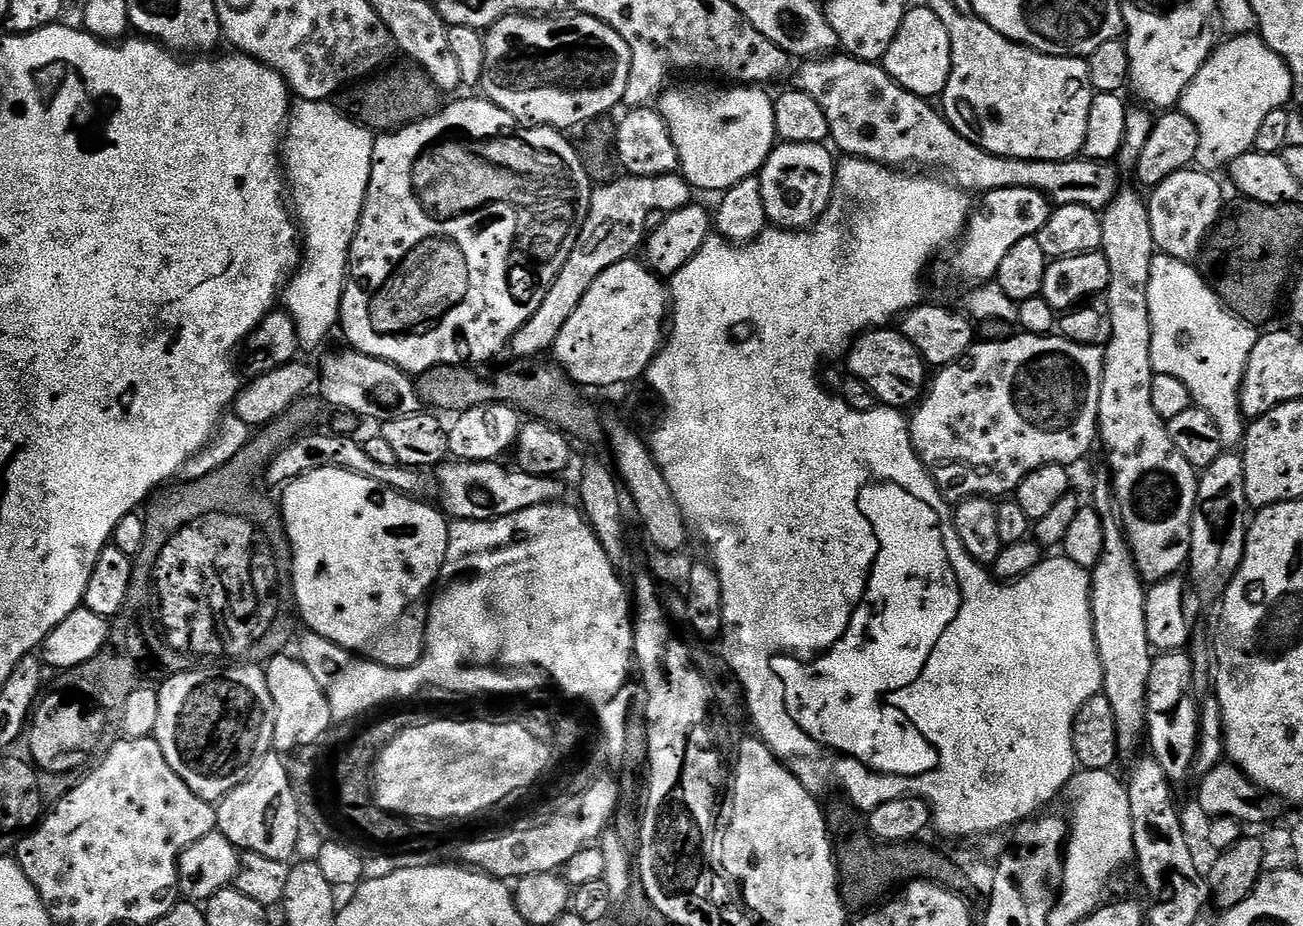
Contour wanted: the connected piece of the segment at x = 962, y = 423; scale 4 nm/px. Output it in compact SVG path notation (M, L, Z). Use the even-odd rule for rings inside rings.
M1059 334L1019 335L989 344L977 342L962 359L939 369L917 412L910 416L912 444L949 501L959 502L969 496L1007 497L1015 493L1026 474L1047 464L1073 466L1091 450L1092 443L1097 443L1103 347L1070 342Z

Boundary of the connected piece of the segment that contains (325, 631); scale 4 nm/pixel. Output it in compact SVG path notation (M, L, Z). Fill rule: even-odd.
M319 468L302 474L297 480L283 485L284 501L278 504L278 511L284 518L284 529L292 548L292 580L295 592L295 607L301 621L308 623L307 627L318 633L322 638L342 646L347 652L363 659L373 660L387 668L412 668L422 658L424 653L424 634L428 631L428 609L430 593L437 587L436 579L441 579L444 570L444 559L448 549L448 525L445 513L439 507L431 508L420 498L403 496L376 480L366 478L357 472L341 468Z

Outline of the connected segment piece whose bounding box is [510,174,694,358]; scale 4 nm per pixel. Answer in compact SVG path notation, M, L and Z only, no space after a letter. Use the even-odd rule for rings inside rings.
M669 174L667 176L629 176L621 175L609 184L602 184L592 189L592 201L588 207L588 216L576 239L574 250L562 266L558 278L554 278L554 286L542 298L542 306L514 334L510 345L511 355L516 358L540 358L543 352L555 345L558 334L562 334L562 326L566 326L566 318L578 310L578 302L586 298L586 290L610 266L629 259L636 247L646 240L648 216L651 212L676 212L687 204L693 203L694 189L683 175Z

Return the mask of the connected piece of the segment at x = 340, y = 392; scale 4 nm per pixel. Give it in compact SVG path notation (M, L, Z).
M355 350L347 351L330 353L321 362L320 372L318 368L318 388L320 384L321 390L324 391L322 400L325 405L333 404L334 407L340 408L336 410L345 410L358 418L359 416L365 416L368 420L376 420L375 422L393 420L399 416L409 416L421 411L422 401L419 394L416 393L416 380L409 373L385 360L367 356Z

